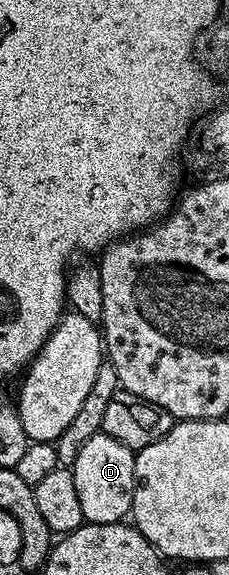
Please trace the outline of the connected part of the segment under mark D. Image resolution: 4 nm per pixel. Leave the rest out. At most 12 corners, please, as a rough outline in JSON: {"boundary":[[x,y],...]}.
{"boundary":[[100,430],[71,473],[86,523],[130,517],[135,453]]}

